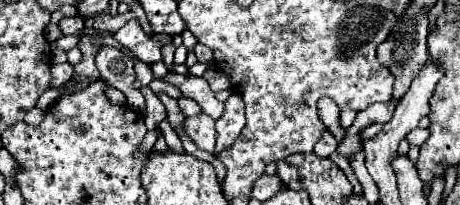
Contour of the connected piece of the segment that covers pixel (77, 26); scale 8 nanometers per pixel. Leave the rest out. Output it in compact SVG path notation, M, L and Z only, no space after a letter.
M65 17L59 25L61 25L63 33L71 33L71 35L81 33L85 29L85 21L81 17Z

